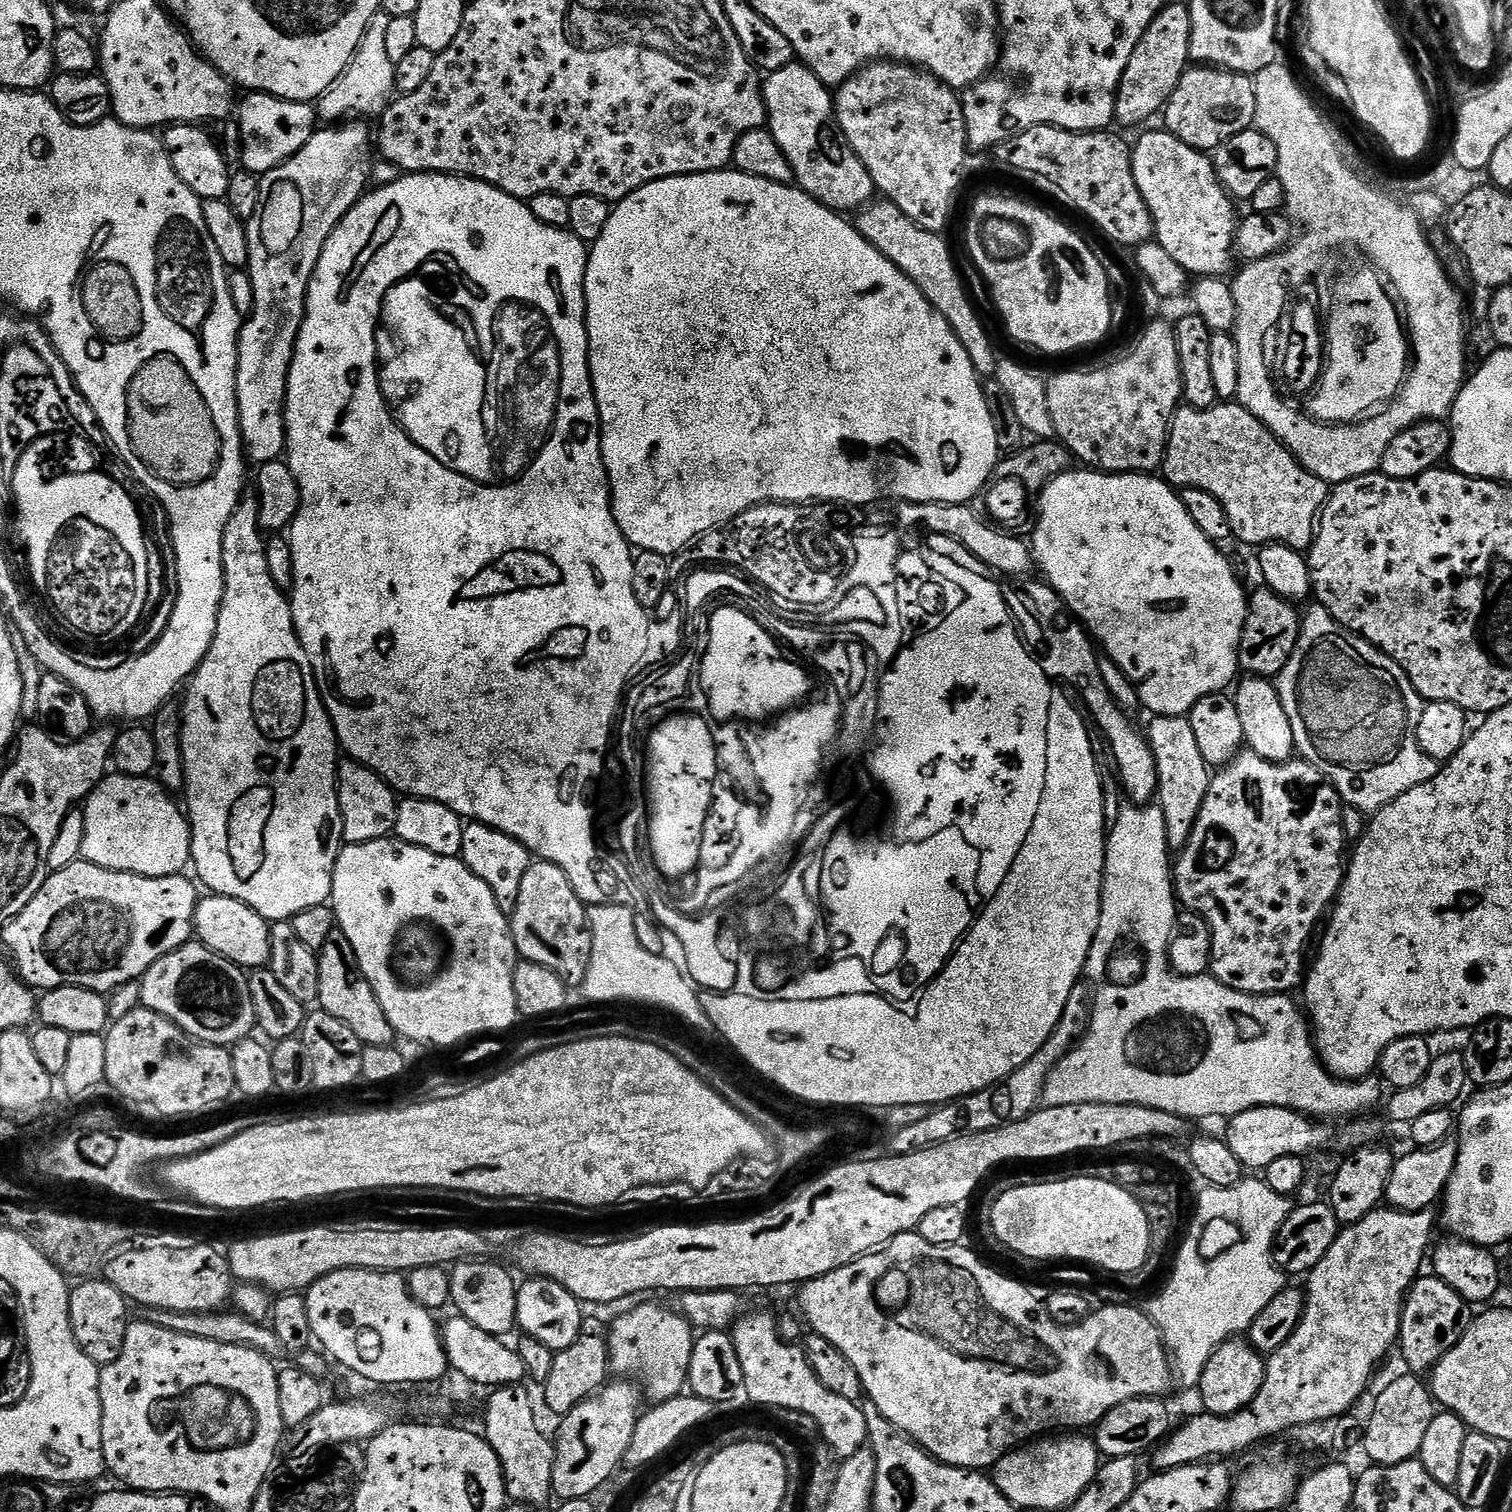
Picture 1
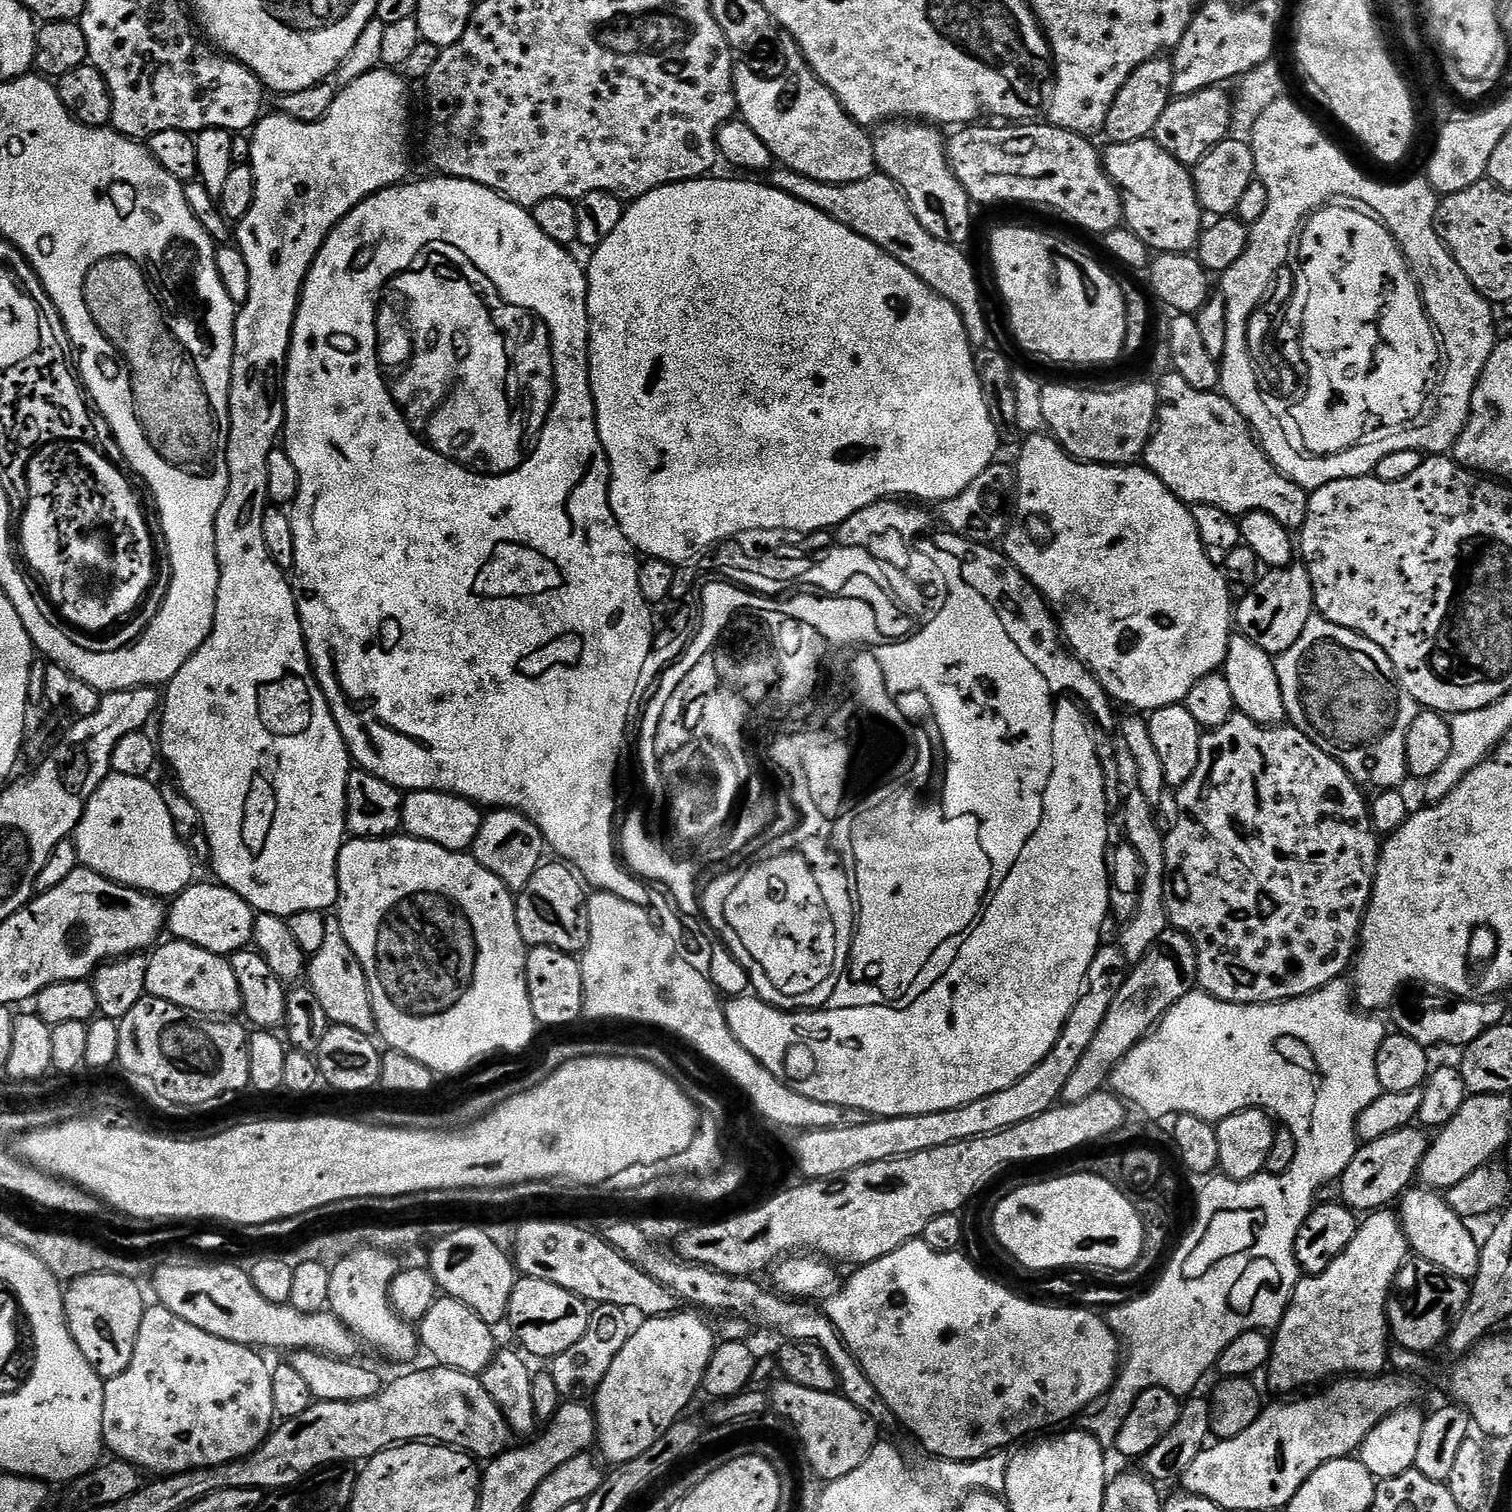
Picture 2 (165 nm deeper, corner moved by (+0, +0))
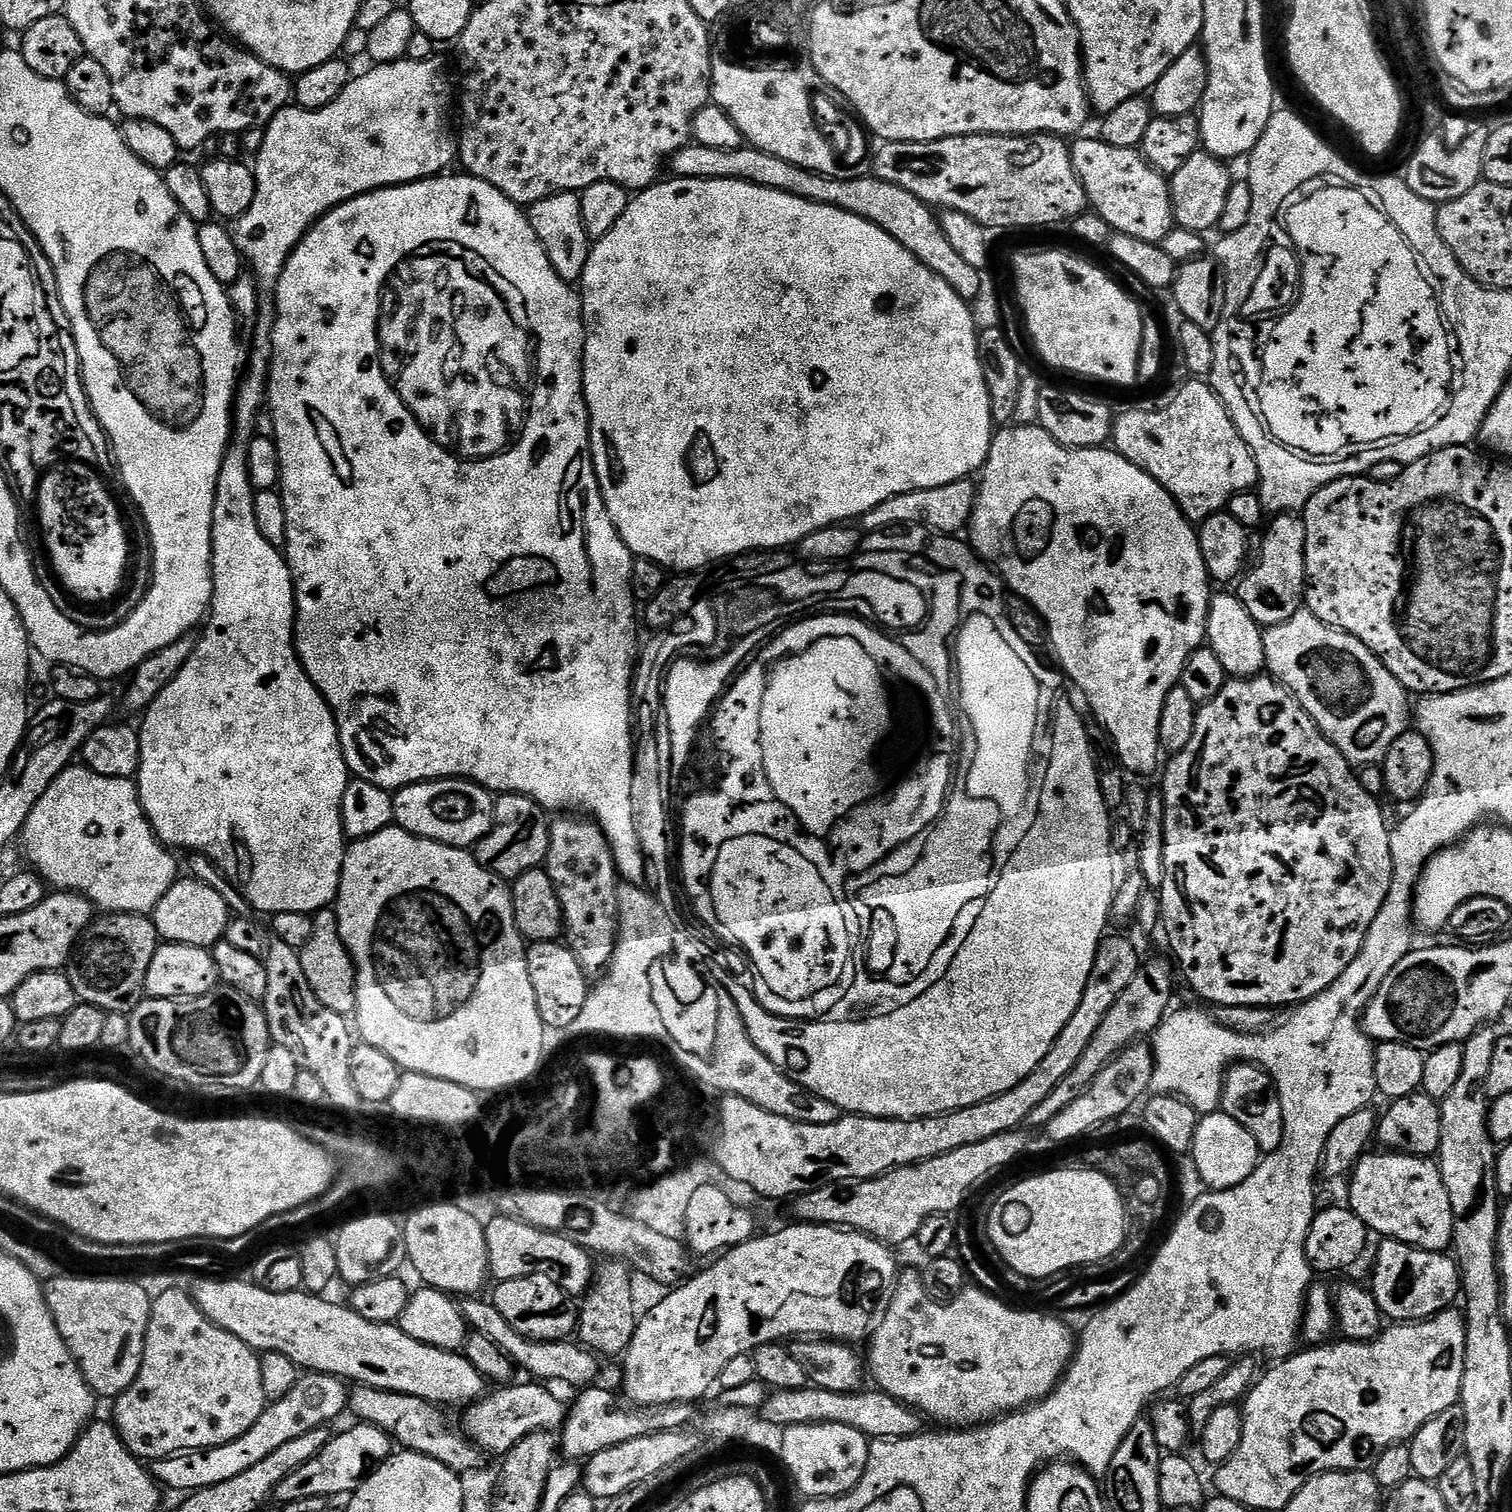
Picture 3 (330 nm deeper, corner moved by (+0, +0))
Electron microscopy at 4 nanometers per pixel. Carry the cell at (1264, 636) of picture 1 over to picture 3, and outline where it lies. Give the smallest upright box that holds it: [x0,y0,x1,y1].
[1238,514,1306,630]

